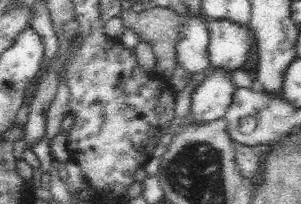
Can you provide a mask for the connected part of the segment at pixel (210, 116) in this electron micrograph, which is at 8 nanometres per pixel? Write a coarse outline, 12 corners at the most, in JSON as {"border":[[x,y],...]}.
{"border":[[216,68],[192,93],[194,123],[225,116],[237,86]]}

